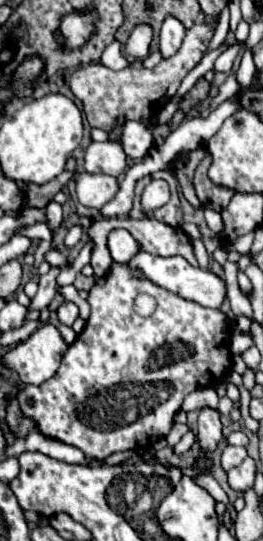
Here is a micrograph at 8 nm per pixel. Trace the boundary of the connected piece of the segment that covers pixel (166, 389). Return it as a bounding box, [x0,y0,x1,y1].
[17,263,231,461]

